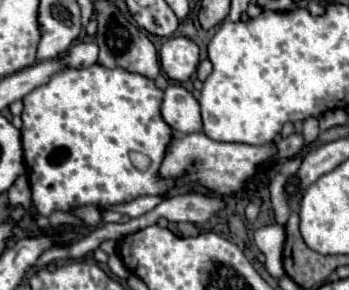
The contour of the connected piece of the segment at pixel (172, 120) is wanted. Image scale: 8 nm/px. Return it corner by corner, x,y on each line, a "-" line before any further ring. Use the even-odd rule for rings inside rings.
168,85
164,91
164,101
160,107
162,119
170,125
176,135
188,135
202,131
200,105
190,91
182,85

